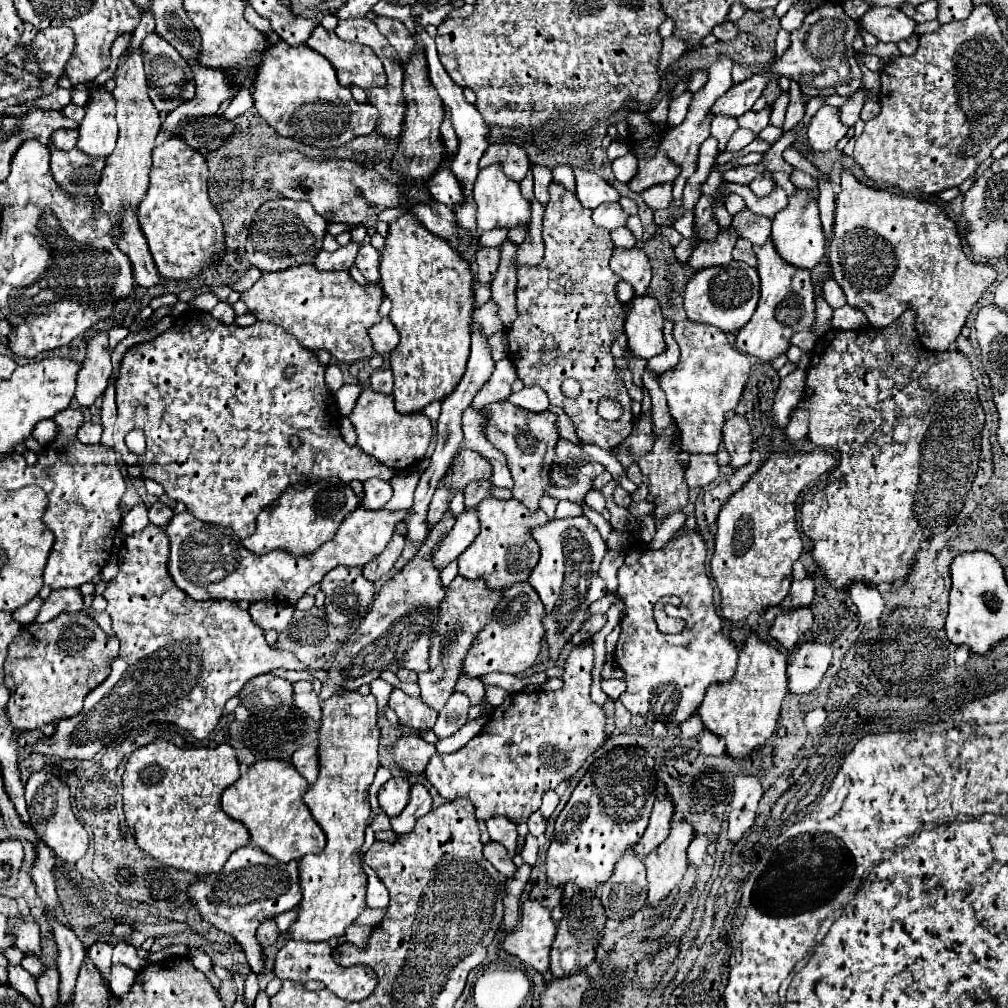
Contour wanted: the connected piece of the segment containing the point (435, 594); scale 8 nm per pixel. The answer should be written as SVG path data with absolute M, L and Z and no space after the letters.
M448 508L434 530L428 532L428 538L416 552L416 556L382 586L370 612L364 616L356 632L338 650L334 664L328 670L328 680L322 684L320 690L322 700L328 700L332 694L338 692L338 688L358 690L362 684L370 684L372 680L376 680L384 670L430 670L430 636L436 632L438 610L446 596L446 588L440 582L440 568L436 568L432 560L442 538L452 530L454 522L456 516Z

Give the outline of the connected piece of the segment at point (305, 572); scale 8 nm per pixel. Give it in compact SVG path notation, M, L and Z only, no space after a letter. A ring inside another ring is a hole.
M356 508L346 518L346 522L342 522L342 528L338 528L334 540L322 544L318 552L310 554L310 558L290 558L282 550L256 556L242 546L234 530L220 524L198 522L190 518L188 512L174 514L170 526L162 528L170 538L168 572L172 574L176 586L194 600L226 598L246 600L250 604L260 600L280 600L294 608L310 586L322 582L324 574L330 568L336 568L340 564L364 566L366 562L370 562L370 558L380 554L390 542L396 524L404 516L406 512L392 514L386 510L372 512L366 508Z

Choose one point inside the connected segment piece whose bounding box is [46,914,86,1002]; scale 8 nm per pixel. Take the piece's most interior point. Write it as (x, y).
(71, 951)

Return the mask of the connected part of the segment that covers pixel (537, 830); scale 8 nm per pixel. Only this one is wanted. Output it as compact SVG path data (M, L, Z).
M534 812L534 814L530 816L530 820L528 820L528 828L530 828L530 834L534 834L534 836L542 836L544 830L546 830L546 820L542 818L542 814Z

